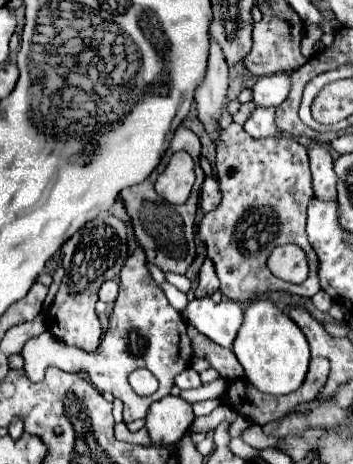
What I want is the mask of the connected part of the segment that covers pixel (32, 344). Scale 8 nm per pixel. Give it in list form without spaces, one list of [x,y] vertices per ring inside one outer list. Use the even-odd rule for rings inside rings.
[[[137,249],[119,273],[119,297],[109,317],[109,329],[103,335],[101,345],[95,353],[83,353],[77,347],[65,347],[61,341],[53,339],[47,331],[39,337],[29,339],[23,349],[21,357],[25,361],[23,371],[31,381],[41,381],[45,367],[55,365],[69,373],[85,371],[91,377],[91,383],[103,393],[109,391],[117,399],[123,401],[123,421],[131,423],[135,419],[145,419],[147,409],[153,401],[159,401],[171,393],[175,377],[183,373],[191,359],[193,359],[193,345],[187,335],[187,323],[181,319],[181,313],[169,305],[163,291],[155,285],[151,273],[145,267],[145,253]],[[145,367],[159,379],[159,389],[151,397],[139,397],[131,389],[127,377],[131,371]]]

